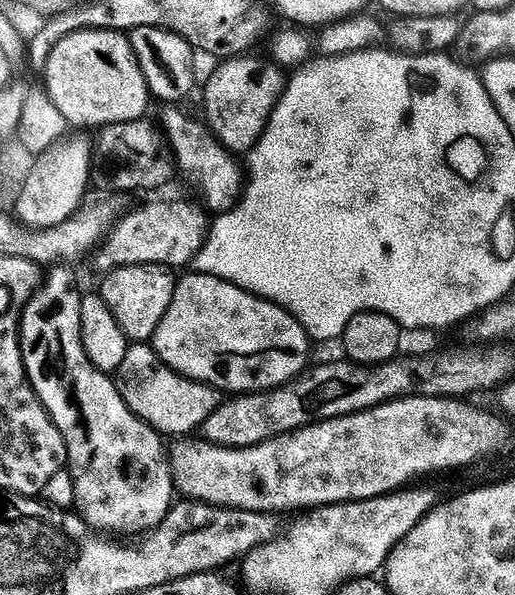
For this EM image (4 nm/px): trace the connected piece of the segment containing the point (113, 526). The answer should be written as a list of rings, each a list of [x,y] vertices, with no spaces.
[[[55,265],[46,272],[19,320],[19,344],[31,387],[65,437],[67,458],[75,477],[75,507],[78,514],[96,532],[124,531],[131,535],[127,537],[135,537],[158,527],[174,507],[173,497],[177,492],[173,463],[168,448],[167,451],[165,449],[164,436],[138,419],[129,405],[125,405],[118,382],[108,372],[98,371],[89,361],[81,337],[83,295],[75,284],[75,275],[71,270],[67,265]]]

